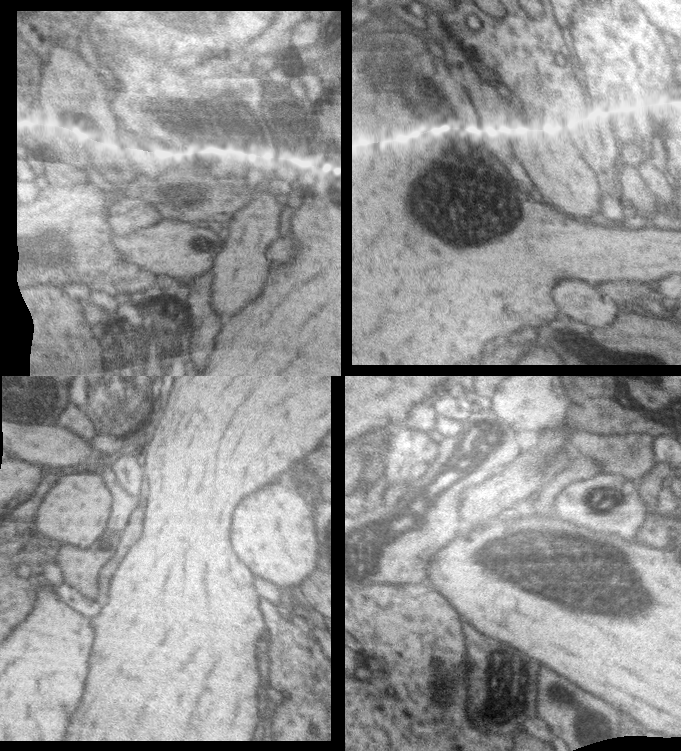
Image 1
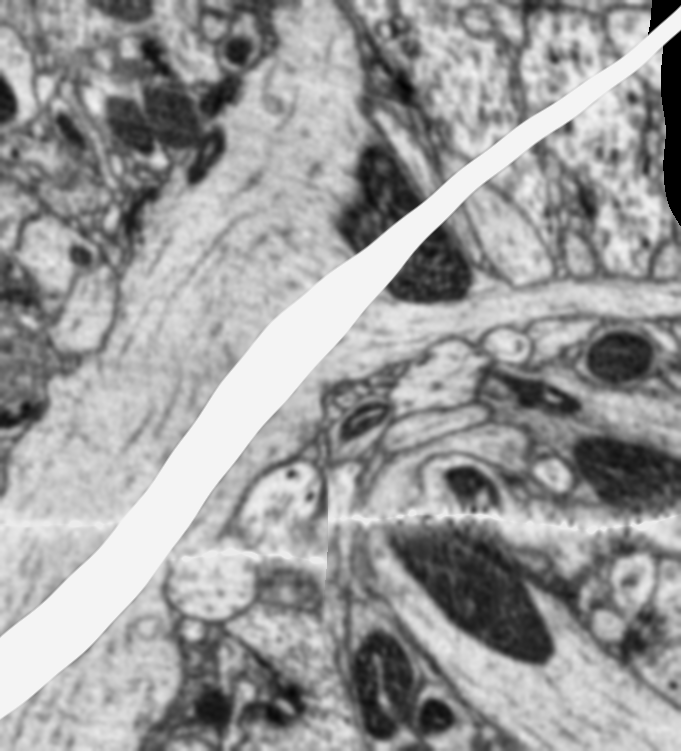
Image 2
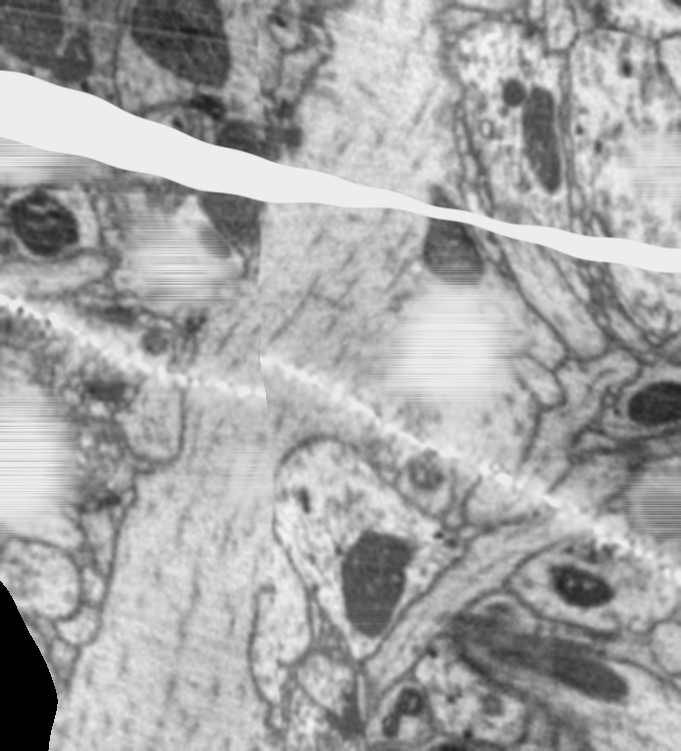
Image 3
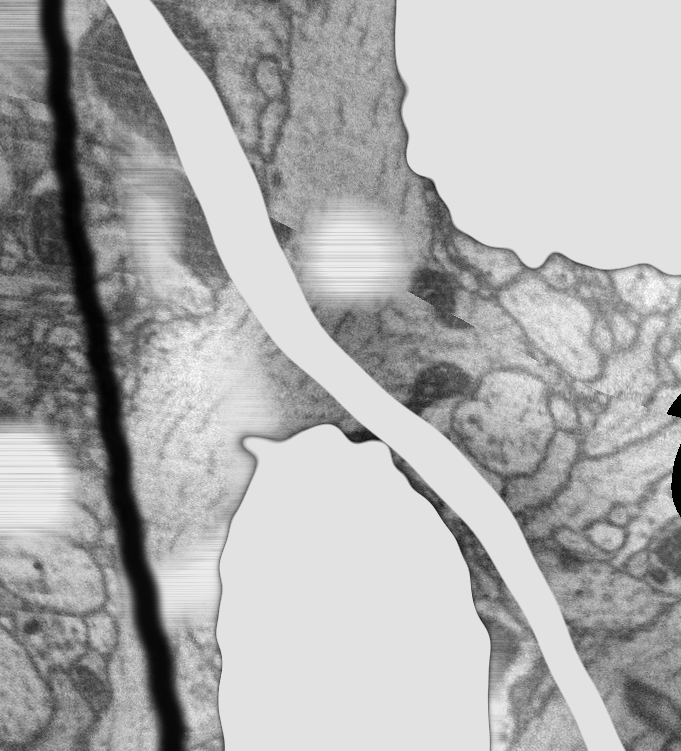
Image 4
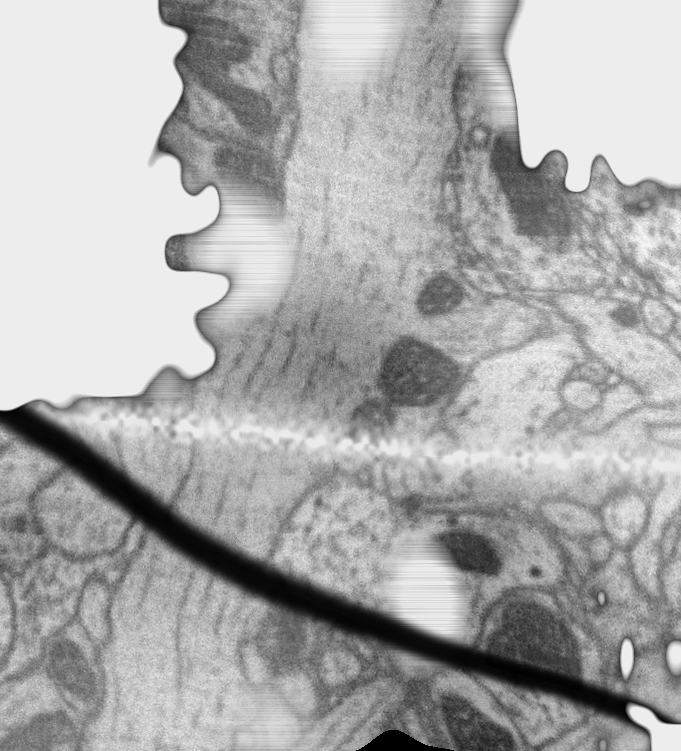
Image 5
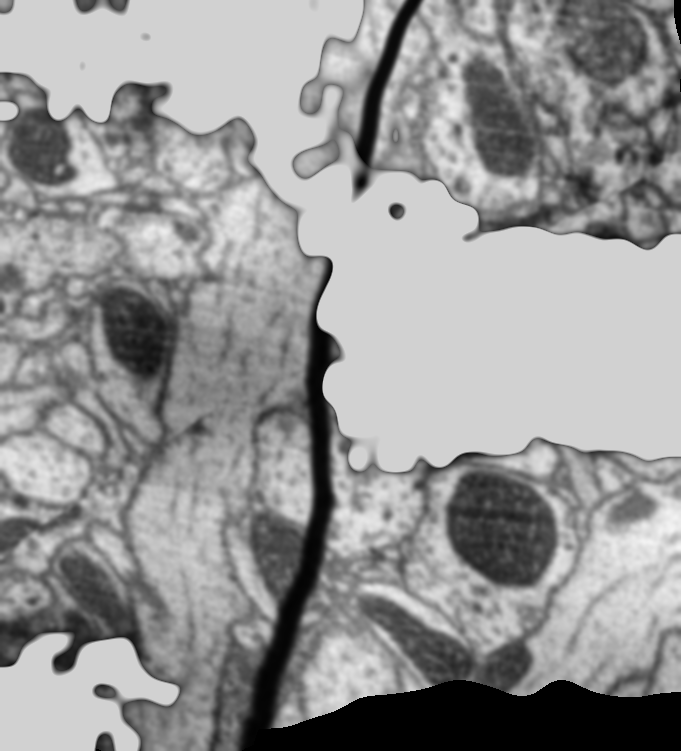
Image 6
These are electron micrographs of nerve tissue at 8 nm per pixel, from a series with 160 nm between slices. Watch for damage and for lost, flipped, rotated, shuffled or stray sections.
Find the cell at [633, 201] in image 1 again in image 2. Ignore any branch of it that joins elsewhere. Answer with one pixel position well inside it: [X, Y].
[578, 256]

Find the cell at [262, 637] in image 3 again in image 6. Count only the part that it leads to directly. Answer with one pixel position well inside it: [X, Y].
[296, 482]

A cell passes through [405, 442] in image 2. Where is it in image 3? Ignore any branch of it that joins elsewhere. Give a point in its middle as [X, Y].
[501, 499]

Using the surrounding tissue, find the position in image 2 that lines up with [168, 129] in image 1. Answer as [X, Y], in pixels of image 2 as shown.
[72, 101]

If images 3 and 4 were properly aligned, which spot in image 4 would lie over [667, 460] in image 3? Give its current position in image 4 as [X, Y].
[657, 476]

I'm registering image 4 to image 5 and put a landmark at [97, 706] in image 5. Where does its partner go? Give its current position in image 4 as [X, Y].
[124, 732]

